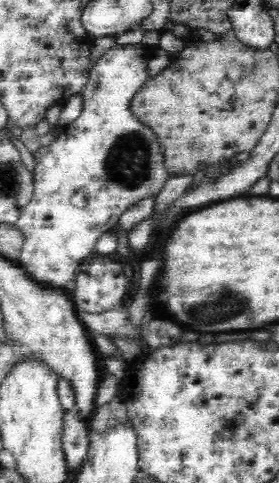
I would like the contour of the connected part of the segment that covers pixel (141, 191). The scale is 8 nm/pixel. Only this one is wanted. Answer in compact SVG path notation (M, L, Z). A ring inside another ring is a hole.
M141 43L131 44L127 46L120 46L118 44L109 48L96 62L95 66L89 70L82 89L80 90L83 97L83 110L79 117L74 120L69 126L62 128L60 134L48 146L42 146L34 152L34 179L36 182L35 194L33 200L29 202L28 206L21 212L20 220L16 225L26 237L25 249L21 252L20 258L17 262L27 269L40 282L48 284L49 286L68 289L75 281L75 276L79 272L81 262L95 250L97 240L106 233L111 233L111 230L117 226L119 219L124 210L135 202L139 202L142 198L151 195L157 195L160 188L165 184L169 178L170 173L165 167L165 145L159 142L159 135L153 127L145 124L135 113L132 111L132 100L137 96L137 93L147 82L151 76L149 70L149 60L153 56L152 48L146 48Z

